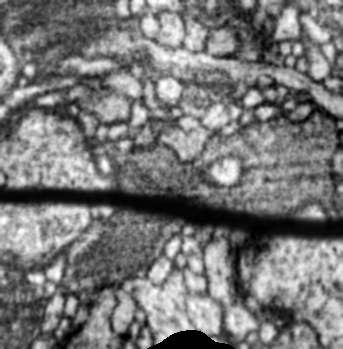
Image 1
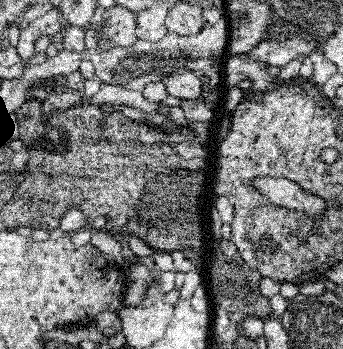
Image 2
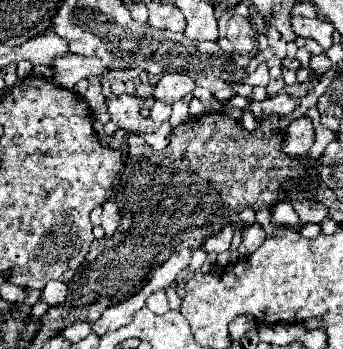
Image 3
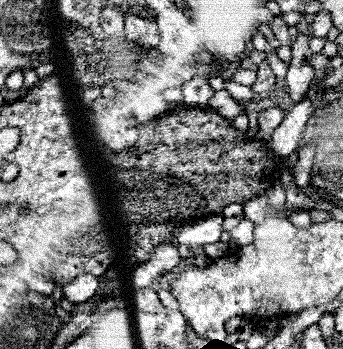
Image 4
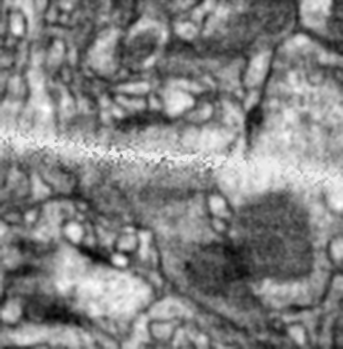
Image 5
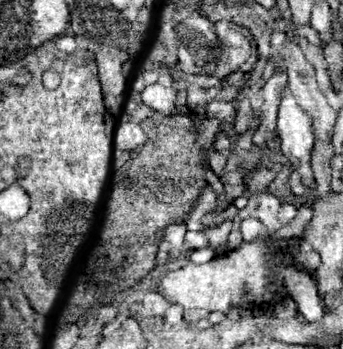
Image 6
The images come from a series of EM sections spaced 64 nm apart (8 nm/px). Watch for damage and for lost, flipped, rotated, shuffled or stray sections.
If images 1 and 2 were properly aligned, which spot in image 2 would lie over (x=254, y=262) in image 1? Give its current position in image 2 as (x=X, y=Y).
(x=102, y=285)

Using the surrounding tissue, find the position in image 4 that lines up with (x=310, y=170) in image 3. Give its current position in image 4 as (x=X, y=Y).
(x=304, y=164)

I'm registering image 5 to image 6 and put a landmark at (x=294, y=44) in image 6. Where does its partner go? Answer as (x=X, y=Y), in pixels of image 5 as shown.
(x=41, y=50)

